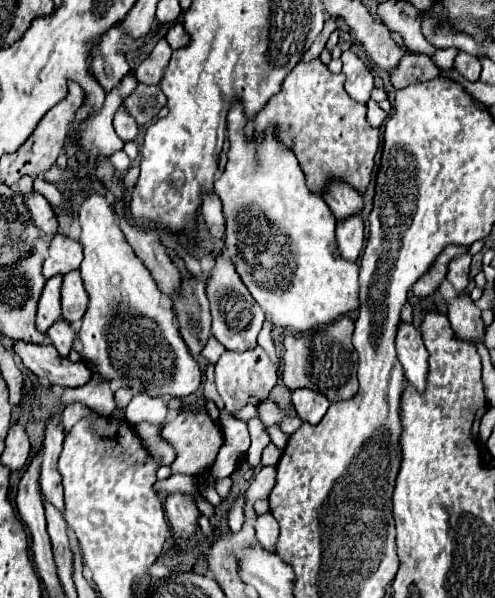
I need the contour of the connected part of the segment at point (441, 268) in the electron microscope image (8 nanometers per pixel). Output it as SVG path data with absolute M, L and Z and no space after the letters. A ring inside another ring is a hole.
M457 245L445 247L443 255L439 255L439 259L435 261L435 267L431 267L431 271L425 275L425 279L421 279L421 283L415 283L413 293L415 293L417 297L429 297L429 295L433 295L433 293L439 289L439 285L443 283L443 279L447 277L447 267L449 267L449 263L451 263L455 257L463 255L463 253L469 253L469 247L457 247Z

